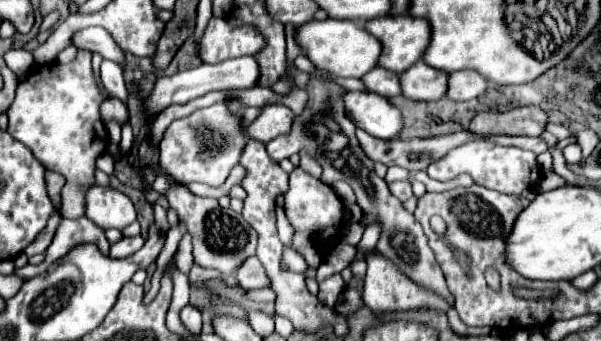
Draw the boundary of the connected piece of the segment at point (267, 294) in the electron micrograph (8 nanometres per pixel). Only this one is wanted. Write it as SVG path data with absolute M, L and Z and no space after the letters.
M257 289L257 291L247 291L249 301L275 301L275 293L271 289Z

